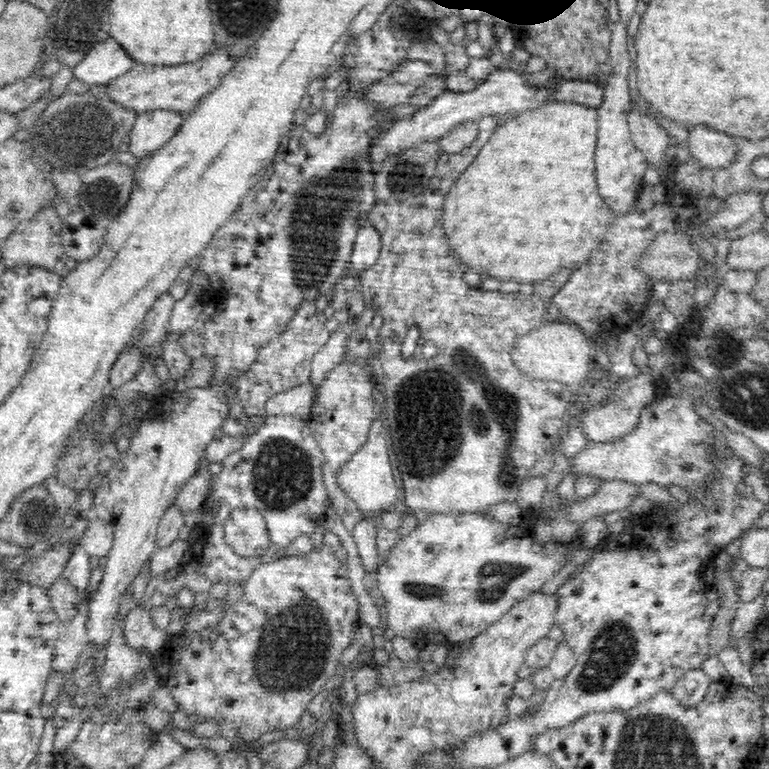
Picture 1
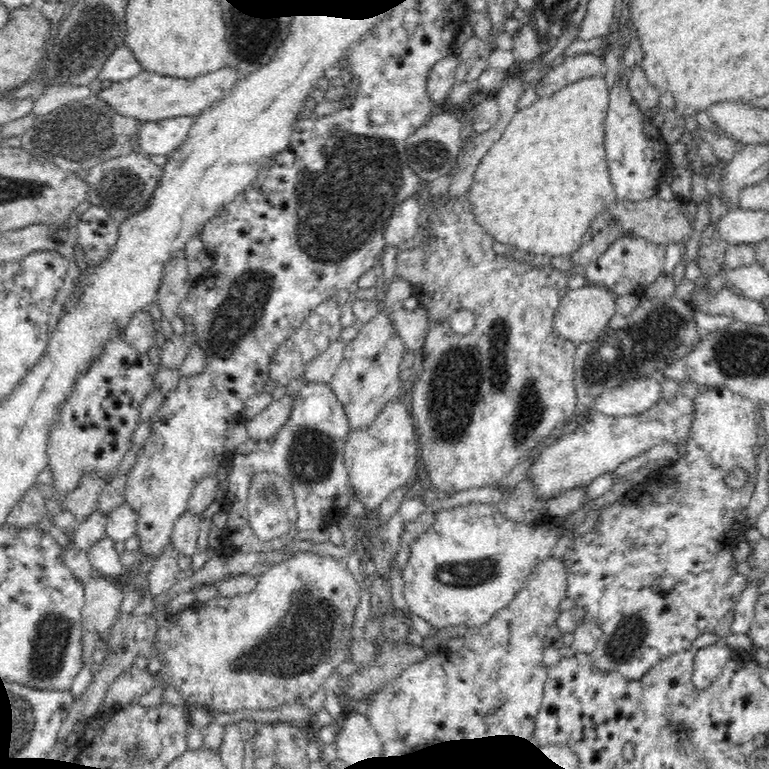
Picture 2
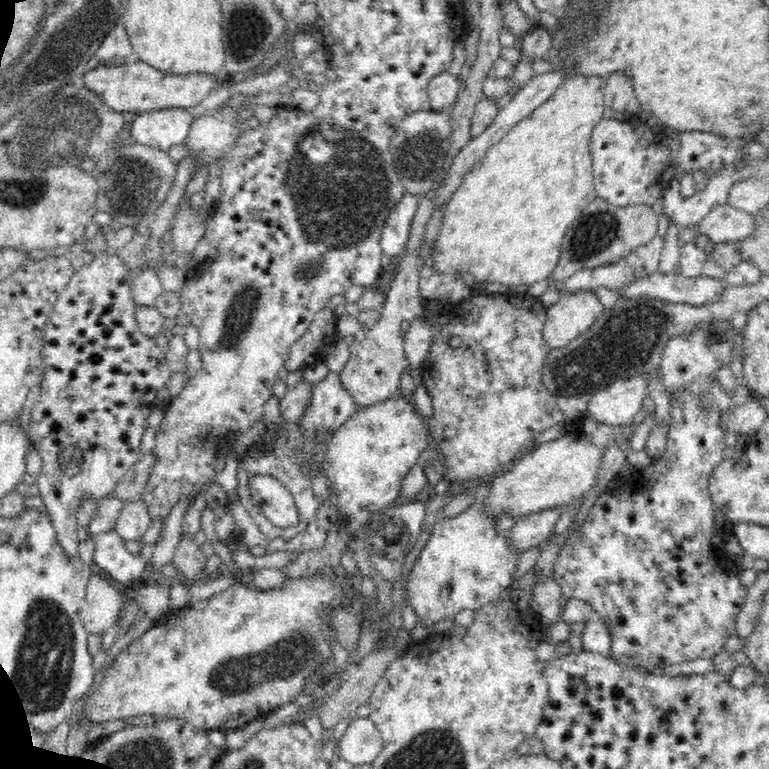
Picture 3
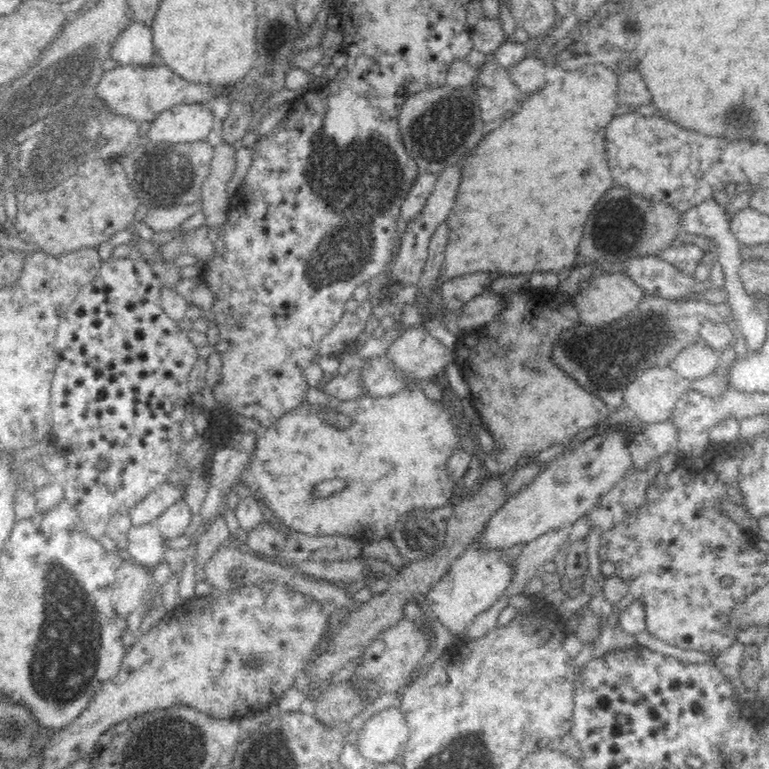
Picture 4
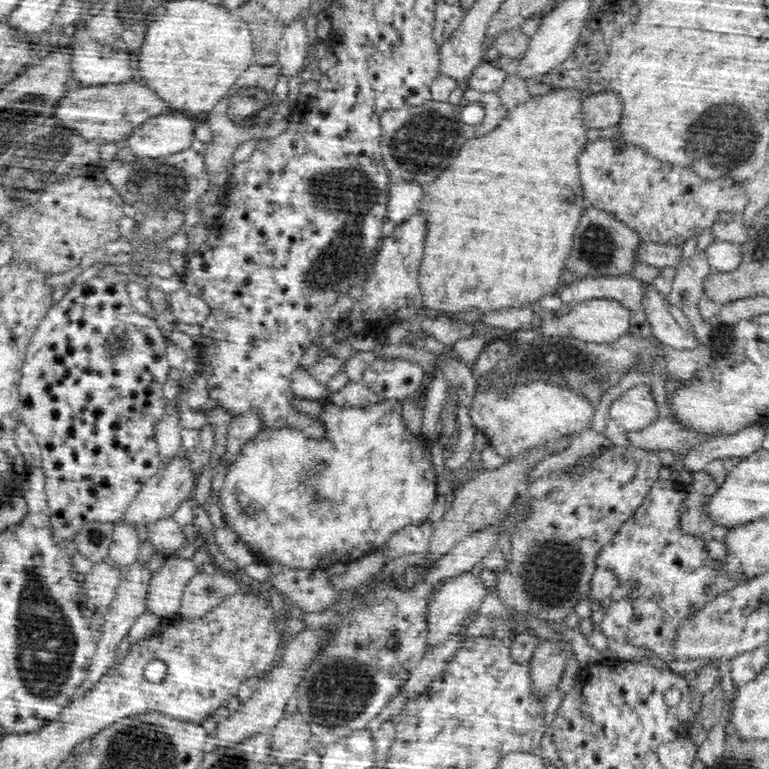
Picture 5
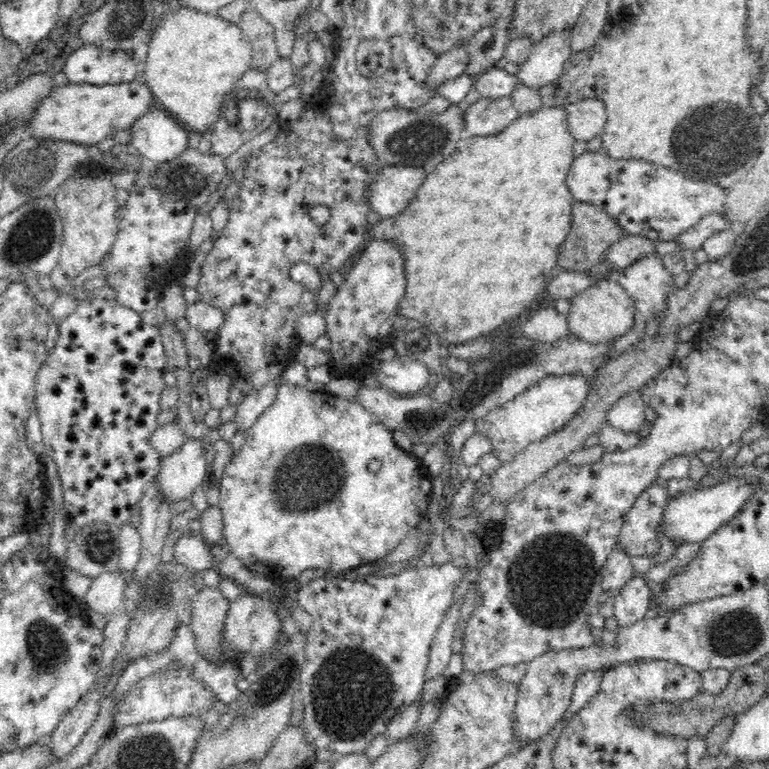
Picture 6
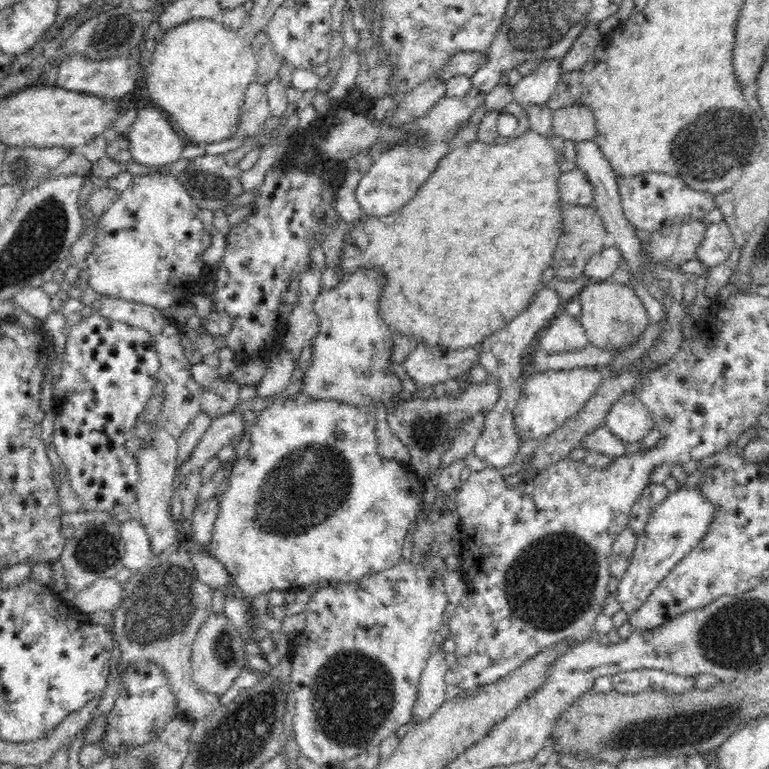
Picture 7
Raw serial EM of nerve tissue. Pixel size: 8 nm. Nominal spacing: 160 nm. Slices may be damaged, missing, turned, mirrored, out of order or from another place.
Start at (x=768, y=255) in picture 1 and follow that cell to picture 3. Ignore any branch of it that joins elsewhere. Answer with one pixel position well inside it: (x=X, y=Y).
(x=724, y=225)

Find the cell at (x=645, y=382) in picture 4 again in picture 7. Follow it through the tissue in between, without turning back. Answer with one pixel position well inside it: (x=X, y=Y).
(x=629, y=419)

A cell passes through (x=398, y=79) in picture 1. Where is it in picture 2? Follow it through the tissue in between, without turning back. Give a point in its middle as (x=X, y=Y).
(x=442, y=77)

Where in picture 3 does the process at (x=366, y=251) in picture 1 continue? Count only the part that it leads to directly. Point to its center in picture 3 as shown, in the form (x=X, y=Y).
(x=395, y=238)

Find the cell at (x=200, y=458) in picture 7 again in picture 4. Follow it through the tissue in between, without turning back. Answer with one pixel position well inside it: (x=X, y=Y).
(x=152, y=507)

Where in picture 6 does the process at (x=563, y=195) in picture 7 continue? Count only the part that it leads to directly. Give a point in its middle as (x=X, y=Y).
(x=647, y=201)

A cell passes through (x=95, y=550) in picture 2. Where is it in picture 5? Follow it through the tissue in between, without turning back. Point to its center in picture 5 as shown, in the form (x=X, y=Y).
(x=126, y=539)

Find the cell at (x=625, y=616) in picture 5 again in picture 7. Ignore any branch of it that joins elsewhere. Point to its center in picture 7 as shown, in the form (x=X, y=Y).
(x=677, y=525)

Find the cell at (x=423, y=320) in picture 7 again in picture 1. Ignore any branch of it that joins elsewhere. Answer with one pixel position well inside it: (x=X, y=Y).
(x=528, y=204)

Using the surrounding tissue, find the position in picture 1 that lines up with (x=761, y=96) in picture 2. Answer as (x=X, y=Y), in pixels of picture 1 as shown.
(x=754, y=138)

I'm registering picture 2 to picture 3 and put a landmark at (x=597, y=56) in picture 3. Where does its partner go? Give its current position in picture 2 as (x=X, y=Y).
(x=600, y=53)

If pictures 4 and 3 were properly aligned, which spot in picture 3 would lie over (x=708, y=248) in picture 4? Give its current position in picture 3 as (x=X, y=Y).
(x=676, y=252)

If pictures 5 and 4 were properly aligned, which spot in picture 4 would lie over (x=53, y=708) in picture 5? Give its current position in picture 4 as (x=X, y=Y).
(x=75, y=708)

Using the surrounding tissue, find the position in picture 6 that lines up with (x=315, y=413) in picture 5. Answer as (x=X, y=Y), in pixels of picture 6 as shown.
(x=311, y=411)

